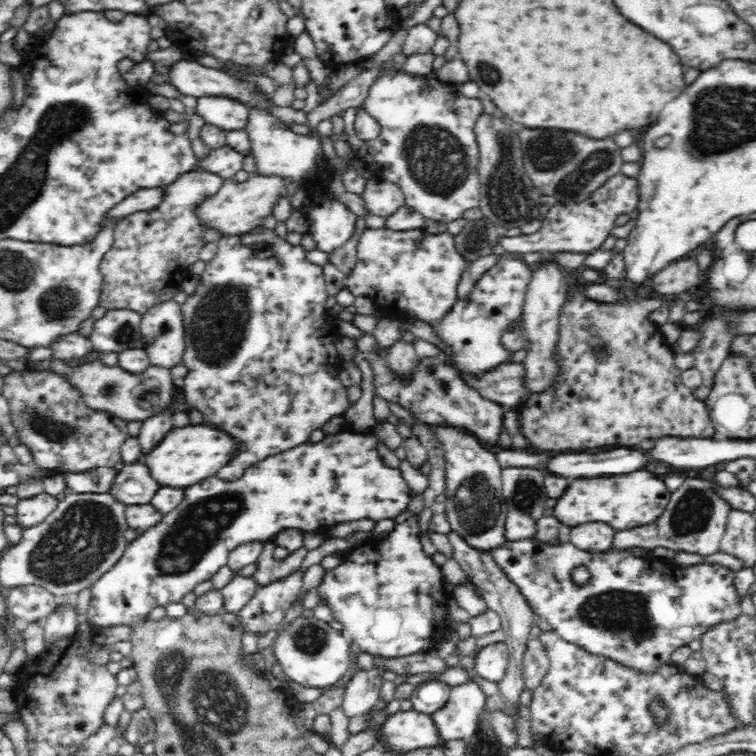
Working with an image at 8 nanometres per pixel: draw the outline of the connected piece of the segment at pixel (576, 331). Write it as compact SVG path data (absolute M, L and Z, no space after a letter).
M582 292L566 301L560 314L560 363L562 380L555 394L542 392L531 396L520 406L522 435L533 449L559 453L566 448L604 448L630 446L635 448L644 440L654 442L665 437L706 438L715 434L712 419L703 400L691 393L681 381L674 366L674 352L664 338L659 325L646 318L648 308L660 306L660 300L640 300L640 304L595 301Z

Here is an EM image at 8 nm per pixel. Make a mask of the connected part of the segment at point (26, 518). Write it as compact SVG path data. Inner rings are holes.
M46 493L31 498L19 499L14 504L17 524L22 529L27 529L44 522L56 507L57 502L56 497Z

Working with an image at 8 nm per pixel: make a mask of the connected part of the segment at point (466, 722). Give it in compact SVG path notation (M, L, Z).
M472 681L451 687L443 706L429 715L440 743L473 737L480 714L485 711L485 698L482 689Z

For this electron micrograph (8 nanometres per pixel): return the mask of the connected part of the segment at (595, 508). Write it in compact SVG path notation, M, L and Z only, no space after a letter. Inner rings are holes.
M636 470L630 474L626 472L626 474L600 474L592 478L588 476L570 478L568 486L554 500L556 504L550 510L551 515L569 527L602 520L613 524L616 530L624 530L656 520L662 514L662 510L665 510L668 500L670 500L669 490L661 478L650 476L650 472L646 470Z

